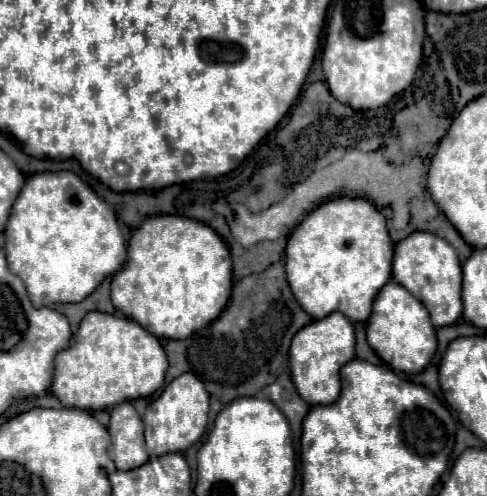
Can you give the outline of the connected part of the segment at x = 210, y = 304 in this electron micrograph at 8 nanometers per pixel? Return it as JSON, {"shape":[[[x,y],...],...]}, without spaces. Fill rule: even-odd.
{"shape":[[[176,214],[150,216],[134,230],[126,264],[110,282],[114,306],[150,334],[168,340],[188,338],[218,318],[230,290],[232,260],[226,242],[208,224]]]}

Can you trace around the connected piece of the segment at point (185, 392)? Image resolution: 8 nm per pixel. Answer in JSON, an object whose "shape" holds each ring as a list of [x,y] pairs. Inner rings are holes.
{"shape":[[[182,374],[174,378],[162,390],[162,394],[148,404],[143,416],[149,456],[158,457],[168,452],[184,452],[188,446],[192,446],[206,430],[209,402],[209,393],[194,374]]]}

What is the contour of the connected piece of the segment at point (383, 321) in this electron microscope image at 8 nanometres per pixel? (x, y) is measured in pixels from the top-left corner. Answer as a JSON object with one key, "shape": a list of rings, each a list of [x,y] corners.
{"shape":[[[394,280],[384,284],[376,294],[372,314],[366,324],[366,338],[376,354],[396,372],[422,372],[436,352],[436,330],[430,322],[428,310],[424,310],[424,304]]]}

